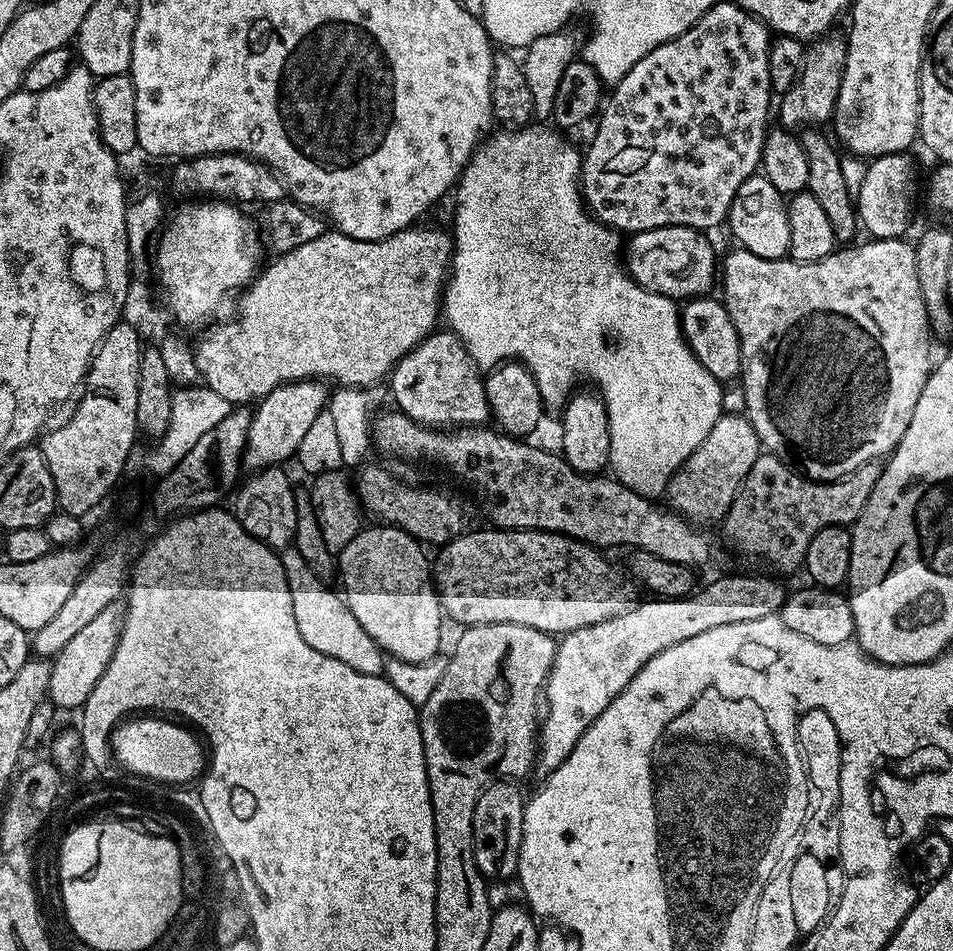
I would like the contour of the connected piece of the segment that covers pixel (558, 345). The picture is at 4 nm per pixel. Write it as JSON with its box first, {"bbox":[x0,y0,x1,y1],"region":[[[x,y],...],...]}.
{"bbox":[442,126,722,498],"region":[[[548,126],[521,127],[519,130],[500,130],[497,136],[489,135],[472,153],[469,164],[460,174],[454,188],[456,196],[456,232],[454,231],[454,247],[450,271],[442,293],[442,320],[458,339],[464,344],[464,349],[472,357],[472,363],[481,370],[491,370],[497,364],[519,362],[528,369],[528,373],[538,384],[545,405],[549,409],[559,409],[567,401],[570,393],[577,387],[579,380],[589,380],[598,389],[598,395],[604,401],[606,414],[610,422],[610,468],[615,479],[626,485],[630,490],[649,498],[656,498],[667,489],[676,471],[680,469],[702,446],[706,434],[714,430],[714,422],[721,416],[722,384],[715,380],[698,362],[698,358],[688,349],[684,341],[684,332],[680,328],[680,313],[677,301],[662,294],[654,294],[636,283],[625,269],[616,262],[618,248],[622,240],[615,229],[601,223],[589,215],[582,203],[580,173],[582,171],[582,152],[576,149],[568,140],[563,140],[559,131]]]}

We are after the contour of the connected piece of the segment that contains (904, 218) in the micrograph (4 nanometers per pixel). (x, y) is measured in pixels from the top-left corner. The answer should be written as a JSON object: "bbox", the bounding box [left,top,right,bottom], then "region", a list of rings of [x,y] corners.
{"bbox":[854,152,916,240],"region":[[[891,152],[875,157],[867,165],[861,189],[854,197],[859,223],[868,231],[869,237],[877,240],[895,240],[901,235],[900,228],[908,224],[912,216],[911,192],[916,188],[916,164],[911,155]]]}

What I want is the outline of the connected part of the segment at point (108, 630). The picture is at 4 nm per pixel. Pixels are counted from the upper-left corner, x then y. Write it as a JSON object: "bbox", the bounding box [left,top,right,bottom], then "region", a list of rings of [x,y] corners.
{"bbox":[47,599,126,709],"region":[[[123,599],[110,602],[102,614],[97,614],[75,638],[70,638],[66,646],[57,656],[51,657],[50,684],[47,699],[51,700],[57,709],[83,709],[84,703],[94,694],[94,686],[106,674],[106,666],[110,666],[110,658],[116,649],[116,641],[120,639],[120,625],[126,604]]]}

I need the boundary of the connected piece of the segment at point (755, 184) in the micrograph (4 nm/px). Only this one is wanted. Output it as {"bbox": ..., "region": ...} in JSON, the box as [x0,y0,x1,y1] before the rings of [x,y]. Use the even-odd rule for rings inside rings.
{"bbox":[726,174,790,260],"region":[[[762,174],[746,178],[746,182],[738,186],[738,194],[734,194],[726,228],[732,231],[735,243],[750,250],[750,254],[771,260],[785,259],[789,255],[790,246],[790,218],[785,193],[774,190],[774,186],[770,186],[770,182]]]}

